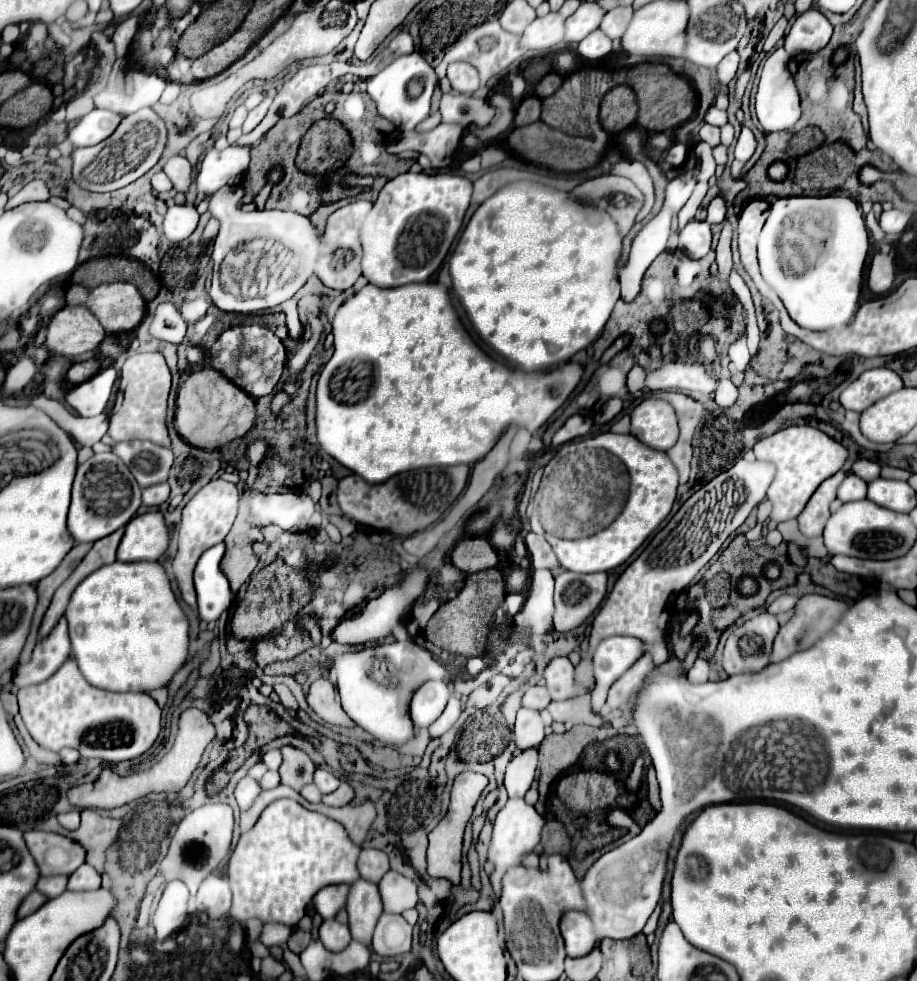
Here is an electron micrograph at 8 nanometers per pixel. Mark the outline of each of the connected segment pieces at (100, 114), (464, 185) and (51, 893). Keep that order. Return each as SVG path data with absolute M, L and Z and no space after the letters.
M93 109L81 117L69 131L69 141L73 147L89 147L107 139L119 125L121 115L107 109Z
M401 173L387 181L379 199L363 221L363 275L377 287L399 287L427 281L443 263L453 239L457 237L469 207L473 183L449 173Z
M53 875L53 877L41 877L37 881L37 891L41 891L43 895L47 895L49 899L61 895L67 887L67 877L63 875Z

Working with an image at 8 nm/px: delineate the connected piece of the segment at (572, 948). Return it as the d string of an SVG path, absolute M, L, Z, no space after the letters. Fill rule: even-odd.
M565 911L559 921L559 929L569 957L587 955L597 945L591 919L583 911Z

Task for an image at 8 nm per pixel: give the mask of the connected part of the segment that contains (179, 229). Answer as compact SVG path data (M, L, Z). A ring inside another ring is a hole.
M171 205L165 213L165 221L163 221L163 233L169 241L179 243L183 239L187 239L199 221L199 213L195 207L191 205Z

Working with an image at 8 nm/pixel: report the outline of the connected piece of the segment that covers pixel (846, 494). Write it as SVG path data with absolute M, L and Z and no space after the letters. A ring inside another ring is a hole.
M847 473L847 477L843 479L843 483L839 485L839 491L837 491L837 497L847 503L847 501L859 501L859 499L865 499L865 493L867 493L867 483L859 477L855 477L853 473Z

